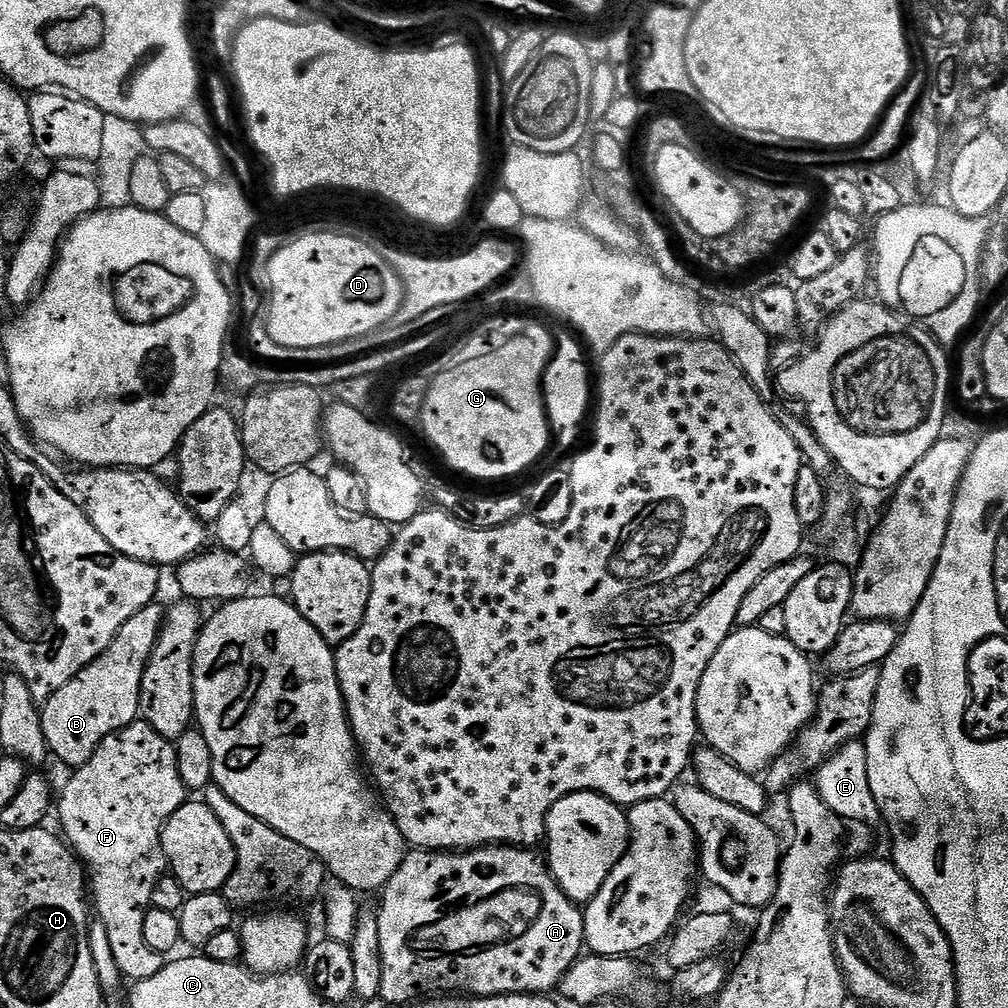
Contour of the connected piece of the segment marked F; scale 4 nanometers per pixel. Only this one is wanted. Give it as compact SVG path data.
M140 718L106 737L92 757L71 775L64 793L58 796L63 839L86 869L90 900L96 903L96 912L100 915L98 922L106 930L106 939L110 942L114 962L118 962L121 977L128 982L154 978L154 974L164 968L166 960L161 953L146 946L142 922L152 907L154 886L166 872L164 851L160 848L164 823L186 802L186 789L178 774L175 743L162 738L162 734Z

